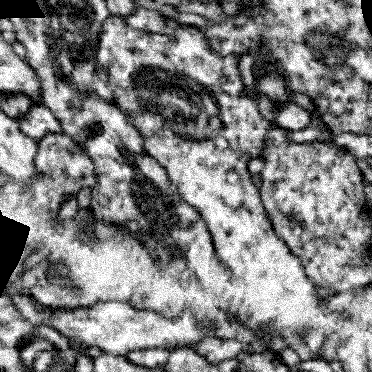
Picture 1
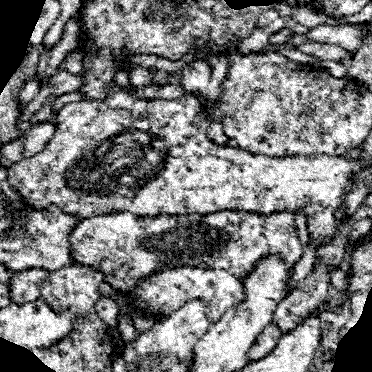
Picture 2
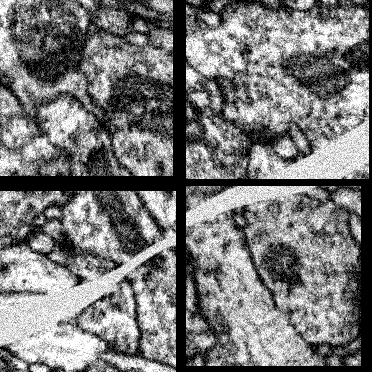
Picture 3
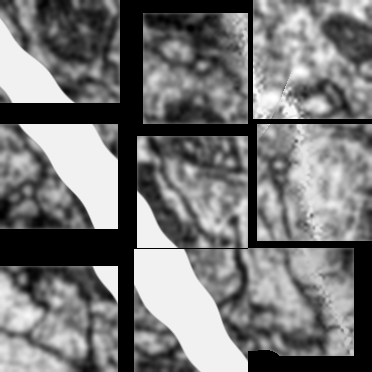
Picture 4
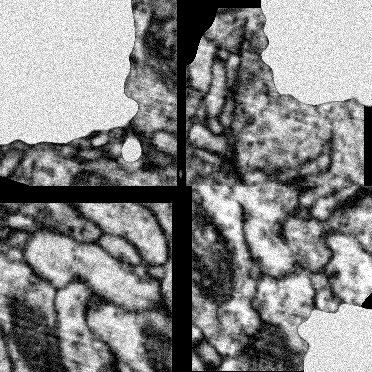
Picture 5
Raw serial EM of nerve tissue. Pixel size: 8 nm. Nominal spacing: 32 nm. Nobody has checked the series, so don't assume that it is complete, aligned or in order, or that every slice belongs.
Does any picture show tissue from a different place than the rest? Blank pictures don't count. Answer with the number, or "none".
none

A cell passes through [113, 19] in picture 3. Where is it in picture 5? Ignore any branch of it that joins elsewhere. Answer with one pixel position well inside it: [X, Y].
[167, 142]

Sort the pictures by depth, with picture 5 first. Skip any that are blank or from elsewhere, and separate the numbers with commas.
5, 2, 1, 4, 3

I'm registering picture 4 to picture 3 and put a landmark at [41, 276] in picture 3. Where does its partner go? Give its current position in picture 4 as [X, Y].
[4, 308]

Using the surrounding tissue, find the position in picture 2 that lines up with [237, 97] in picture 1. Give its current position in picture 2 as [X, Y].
[149, 112]

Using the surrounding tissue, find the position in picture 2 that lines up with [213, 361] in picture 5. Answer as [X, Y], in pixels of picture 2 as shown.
[3, 156]

